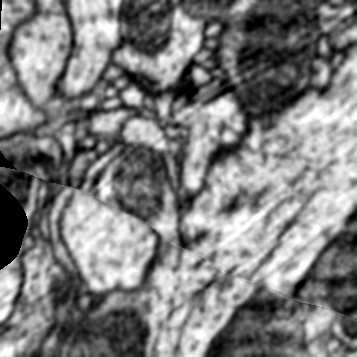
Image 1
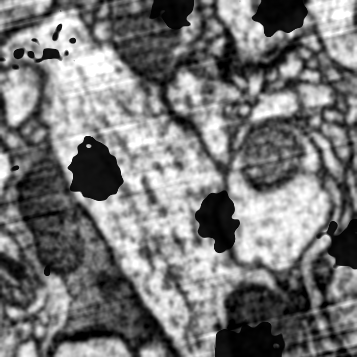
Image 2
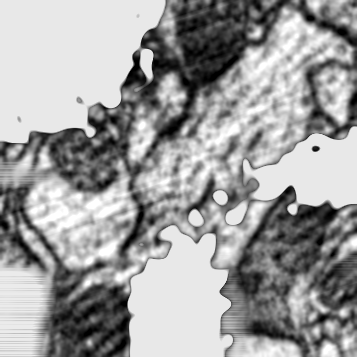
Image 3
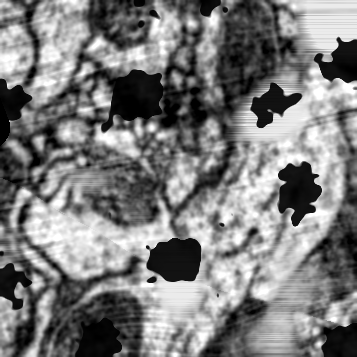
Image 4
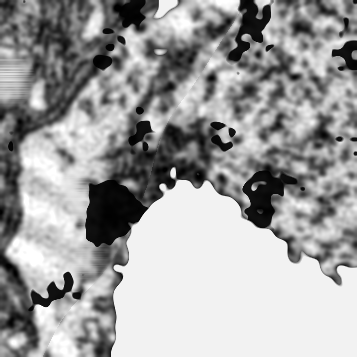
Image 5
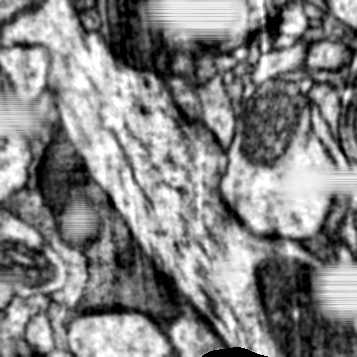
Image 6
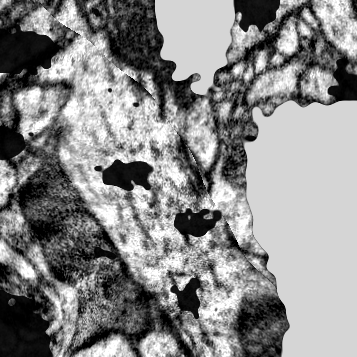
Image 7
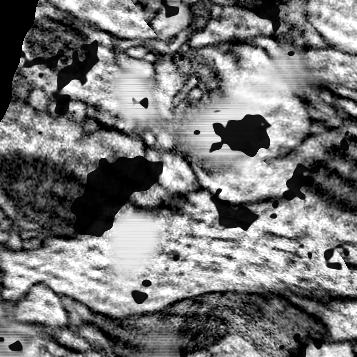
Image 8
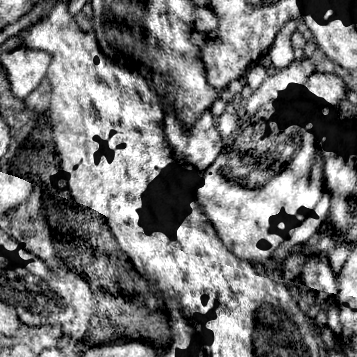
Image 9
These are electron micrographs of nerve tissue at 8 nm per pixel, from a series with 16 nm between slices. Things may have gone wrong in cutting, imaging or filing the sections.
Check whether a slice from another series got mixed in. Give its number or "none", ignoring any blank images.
5

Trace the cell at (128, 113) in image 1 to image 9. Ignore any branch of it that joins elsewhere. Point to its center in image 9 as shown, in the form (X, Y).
(328, 90)

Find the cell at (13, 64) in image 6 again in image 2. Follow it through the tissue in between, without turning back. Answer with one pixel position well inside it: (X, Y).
(21, 87)

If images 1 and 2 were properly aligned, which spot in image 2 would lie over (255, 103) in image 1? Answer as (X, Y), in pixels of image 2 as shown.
(157, 68)

